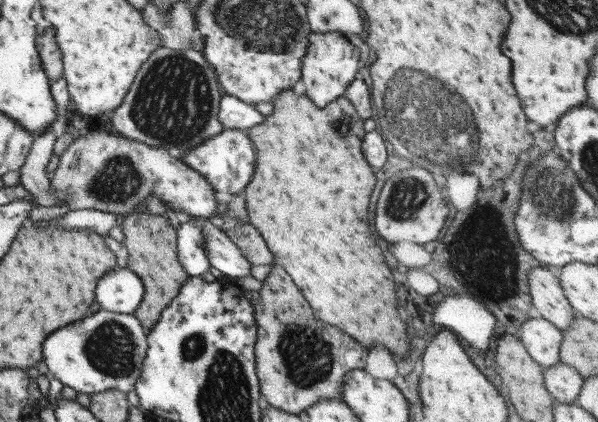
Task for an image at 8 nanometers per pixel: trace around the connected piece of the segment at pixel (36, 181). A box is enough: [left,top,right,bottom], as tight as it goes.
[18,123,56,207]

